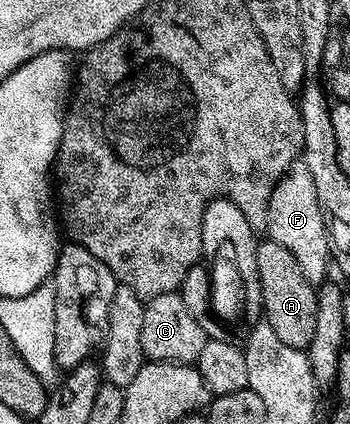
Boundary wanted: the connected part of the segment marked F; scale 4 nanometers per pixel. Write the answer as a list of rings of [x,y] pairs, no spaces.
[[[302,161],[292,164],[270,197],[266,235],[294,253],[306,281],[319,285],[329,278],[328,230],[322,217],[322,205],[318,205],[318,189],[314,189],[314,177],[310,177],[310,169]]]

